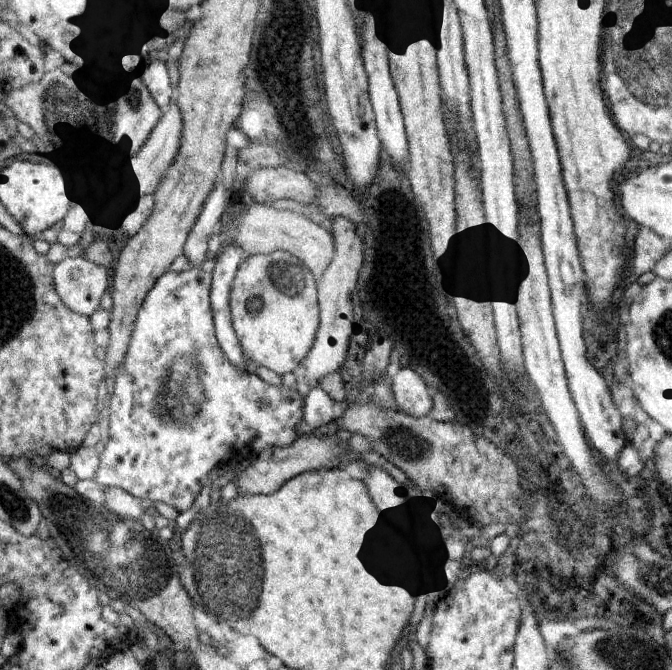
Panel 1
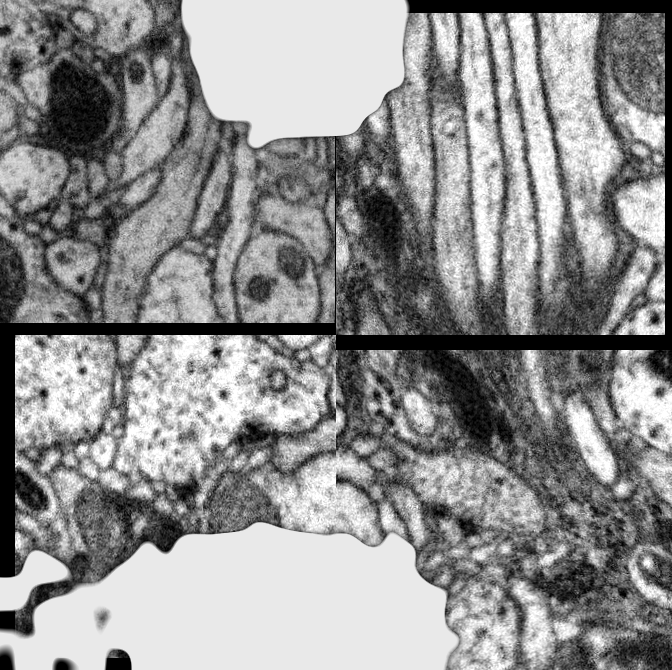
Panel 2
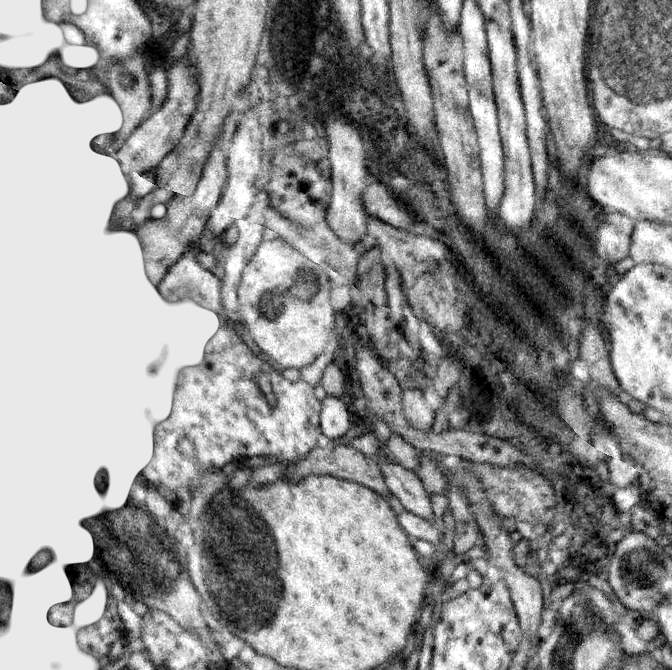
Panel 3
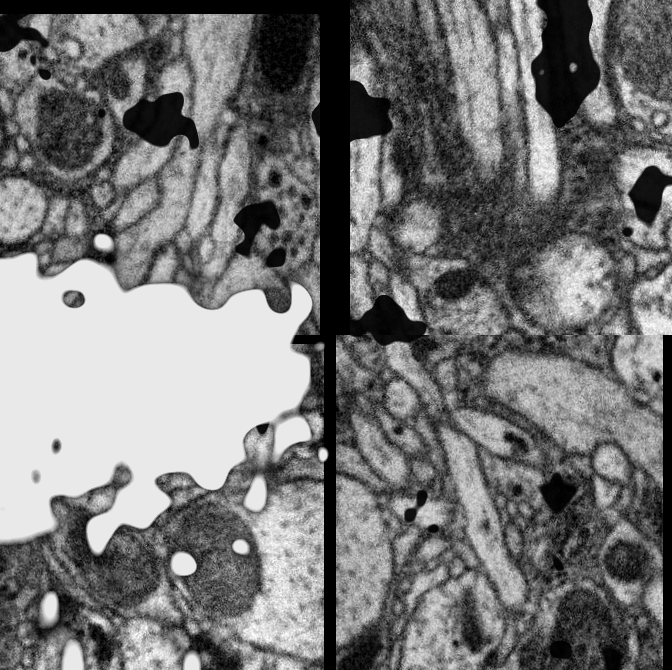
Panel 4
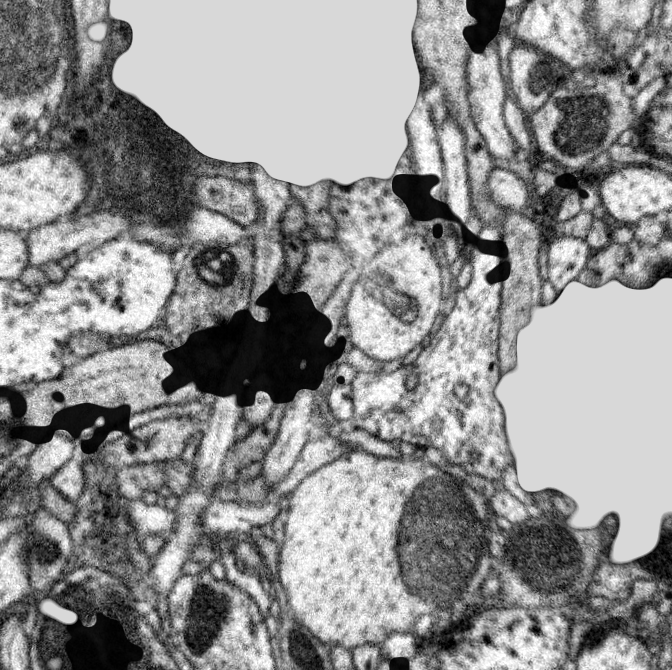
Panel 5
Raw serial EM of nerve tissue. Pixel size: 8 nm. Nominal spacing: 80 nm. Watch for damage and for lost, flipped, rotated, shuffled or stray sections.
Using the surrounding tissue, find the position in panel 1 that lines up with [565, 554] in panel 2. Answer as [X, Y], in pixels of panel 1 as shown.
[557, 546]

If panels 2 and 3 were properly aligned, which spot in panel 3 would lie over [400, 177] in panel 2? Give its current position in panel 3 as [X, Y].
[414, 162]

